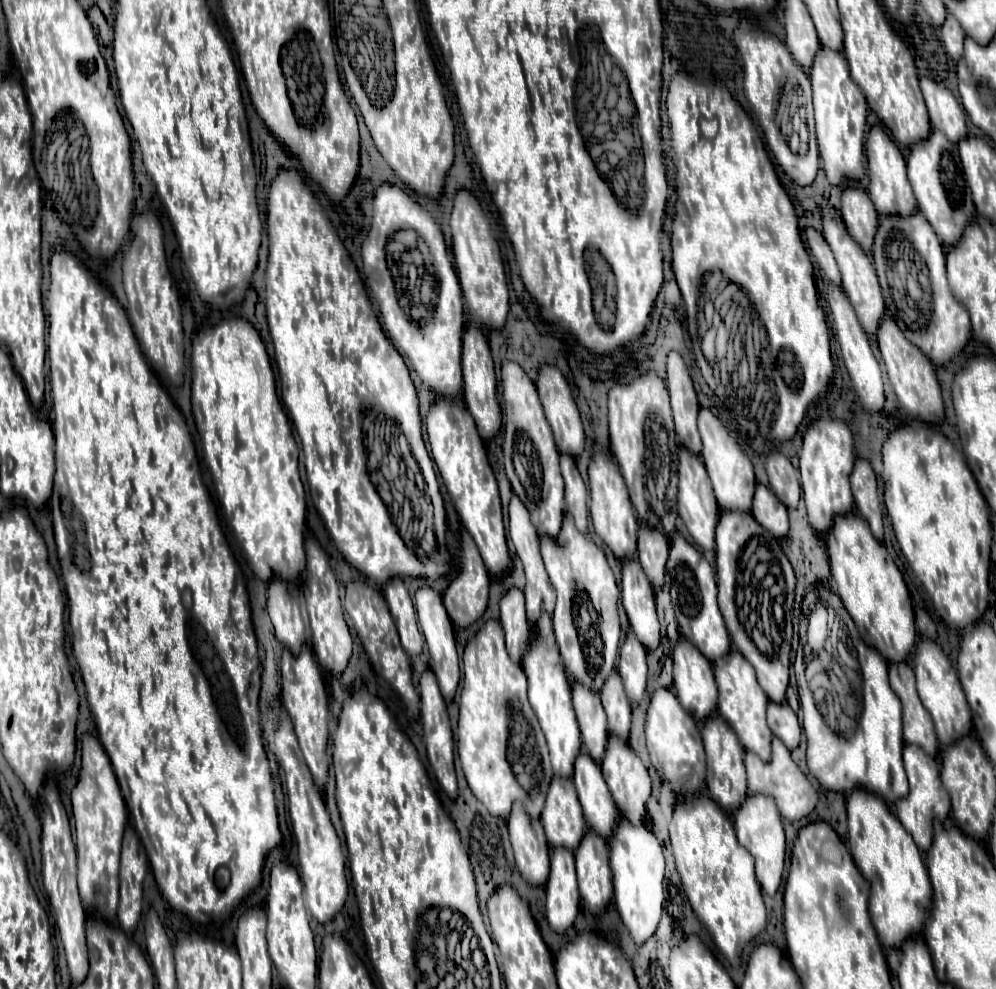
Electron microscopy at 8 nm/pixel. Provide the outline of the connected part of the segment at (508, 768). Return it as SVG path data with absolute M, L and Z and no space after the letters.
M488 620L464 648L464 688L460 696L460 718L458 718L458 758L468 780L472 794L488 808L492 816L508 818L510 808L516 800L526 804L532 818L540 816L544 796L552 780L552 764L546 746L544 732L538 718L528 702L528 678L518 662L506 652L504 630L498 620Z

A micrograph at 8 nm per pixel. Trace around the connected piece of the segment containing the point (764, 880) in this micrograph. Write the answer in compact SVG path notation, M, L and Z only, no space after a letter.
M750 794L744 800L744 806L736 810L734 816L734 828L738 834L738 842L754 856L756 862L756 878L760 886L774 896L782 884L782 872L784 872L784 850L786 850L786 836L782 826L782 816L778 812L776 800L766 794Z

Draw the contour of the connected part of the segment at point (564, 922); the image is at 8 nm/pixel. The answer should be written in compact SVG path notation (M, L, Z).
M552 848L550 864L550 878L546 884L546 918L552 930L566 932L580 912L574 852L568 848Z

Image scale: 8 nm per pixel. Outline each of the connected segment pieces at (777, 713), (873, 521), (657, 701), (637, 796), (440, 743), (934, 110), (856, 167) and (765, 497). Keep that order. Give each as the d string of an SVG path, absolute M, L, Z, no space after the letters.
M768 702L768 726L774 732L774 736L778 736L790 750L794 750L800 742L800 722L796 712L786 704L776 704L776 702Z
M856 460L850 484L852 484L858 512L862 514L862 518L868 520L872 534L880 540L882 538L882 508L880 508L880 496L878 496L878 480L868 460Z
M658 688L652 694L648 716L646 716L646 746L650 752L650 760L662 782L670 786L674 792L682 794L698 794L706 780L706 758L704 758L704 744L700 738L700 730L692 714L688 714L672 690Z
M610 736L608 746L606 746L606 754L602 760L602 774L606 778L606 784L612 792L612 798L616 802L618 810L630 822L642 822L646 816L646 800L650 798L650 792L652 792L652 780L650 780L646 766L640 760L640 756L632 750L632 746L626 740Z
M430 668L422 672L418 680L418 688L420 688L420 720L424 726L424 742L428 748L428 760L434 768L434 774L442 790L454 800L458 796L458 784L456 784L456 772L454 772L454 738L452 738L452 728L450 728L450 720L446 712L446 702L442 698L438 680Z
M922 78L920 88L928 106L932 128L944 132L952 142L966 136L966 112L958 98L940 82L932 78Z
M822 48L814 58L810 78L814 90L816 136L818 136L820 160L830 184L838 186L844 178L862 178L868 104L860 86L856 86L856 82L850 78L850 70L844 54L838 50Z
M758 484L752 504L752 516L764 526L772 536L784 538L788 534L788 508L772 494L768 486Z

